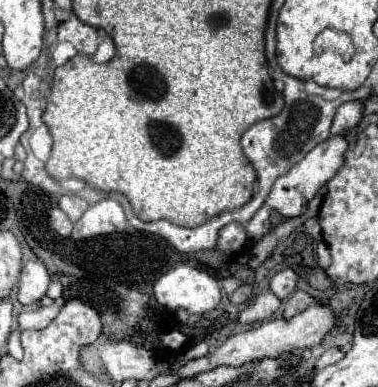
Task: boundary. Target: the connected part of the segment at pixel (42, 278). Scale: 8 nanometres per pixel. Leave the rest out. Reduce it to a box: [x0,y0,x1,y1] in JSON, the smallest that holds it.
[19,260,49,306]

